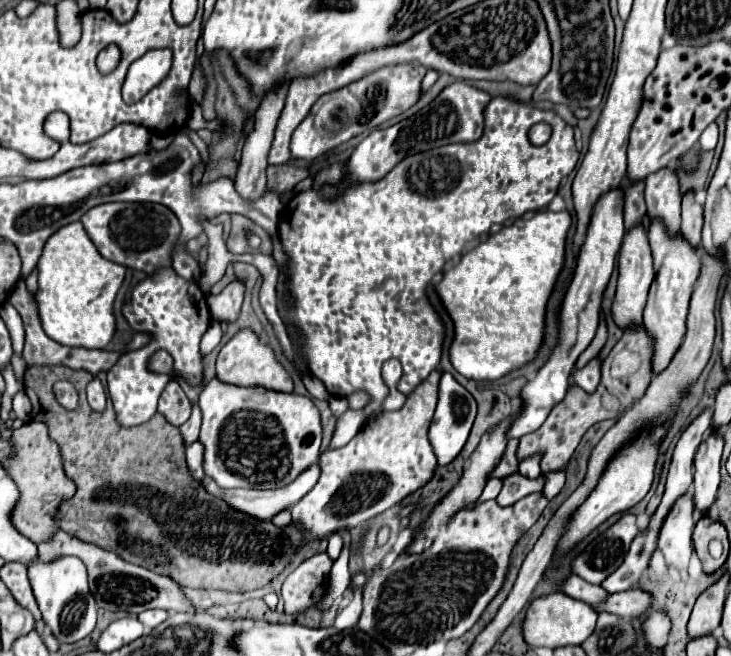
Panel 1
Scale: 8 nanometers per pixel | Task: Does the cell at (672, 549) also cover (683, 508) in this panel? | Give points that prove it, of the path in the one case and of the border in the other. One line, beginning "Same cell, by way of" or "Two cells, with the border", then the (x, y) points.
Same cell, by way of (680, 530)

